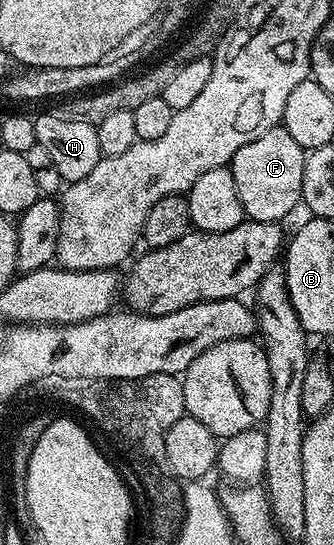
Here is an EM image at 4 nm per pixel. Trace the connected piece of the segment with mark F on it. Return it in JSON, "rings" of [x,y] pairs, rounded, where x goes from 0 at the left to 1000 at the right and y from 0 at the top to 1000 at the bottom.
{"rings":[[[847,229],[781,242],[769,257],[746,257],[734,272],[710,272],[689,294],[698,316],[698,338],[710,338],[710,360],[722,360],[722,382],[731,394],[754,407],[844,409],[883,383],[898,383],[907,354],[901,323],[913,323],[919,283],[865,250]]]}

